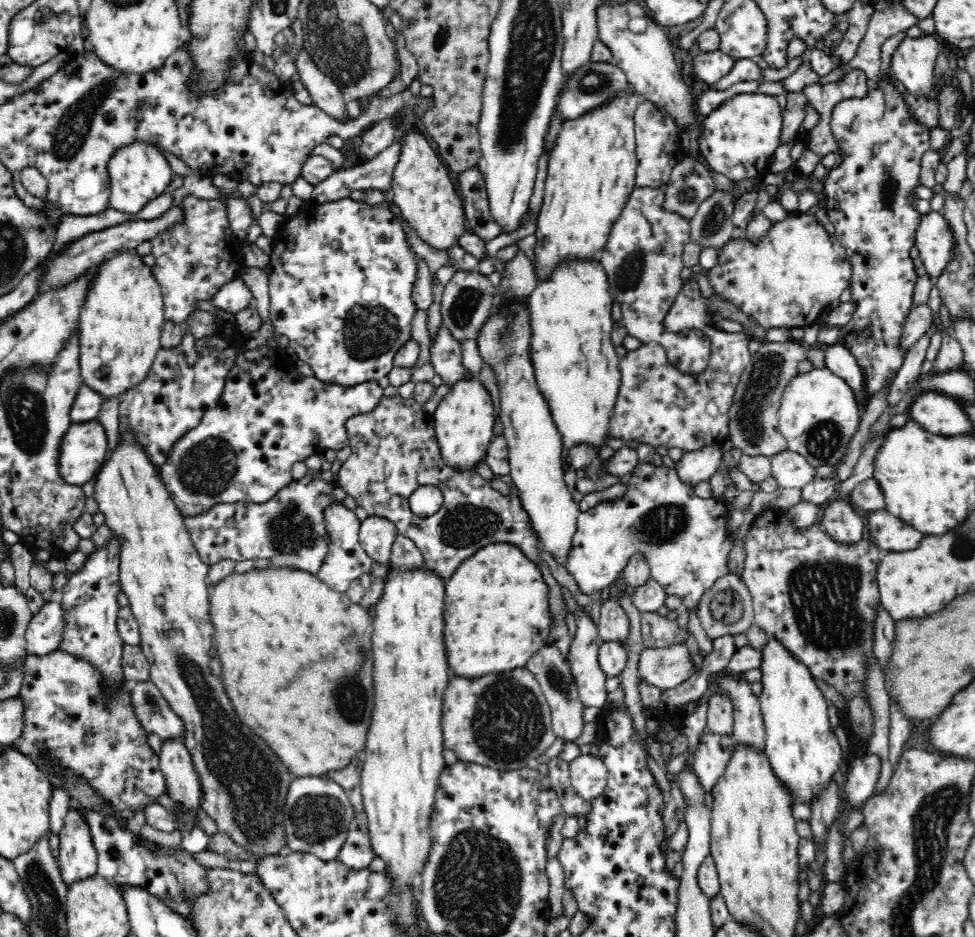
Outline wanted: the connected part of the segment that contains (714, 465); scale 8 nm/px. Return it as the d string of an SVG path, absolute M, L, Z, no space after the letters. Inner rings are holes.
M714 443L694 452L685 452L674 466L679 479L694 488L698 482L708 481L719 470L722 443Z

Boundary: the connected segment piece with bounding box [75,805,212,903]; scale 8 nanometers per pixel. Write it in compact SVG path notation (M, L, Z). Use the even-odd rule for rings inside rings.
M75 805L77 813L88 825L89 836L97 852L96 875L116 888L141 888L148 894L156 896L161 901L198 900L212 890L212 883L208 879L209 868L200 866L196 856L186 850L172 850L170 846L162 846L158 842L149 841L132 833L131 828L122 827L116 818L106 817L104 813Z

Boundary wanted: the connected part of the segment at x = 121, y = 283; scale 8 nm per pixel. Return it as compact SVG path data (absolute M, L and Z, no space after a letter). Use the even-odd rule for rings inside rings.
M127 249L118 251L113 257L104 259L98 268L98 278L88 293L86 304L80 314L78 332L79 369L81 380L92 390L105 398L119 398L128 390L144 382L149 370L159 353L164 316L164 301L160 285L151 275L151 267L142 264L142 261L129 254Z

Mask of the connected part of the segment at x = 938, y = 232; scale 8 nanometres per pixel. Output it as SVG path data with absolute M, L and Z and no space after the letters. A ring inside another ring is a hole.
M941 212L925 214L916 234L915 246L919 249L927 274L934 279L942 276L942 272L948 268L948 262L954 260L956 235Z

